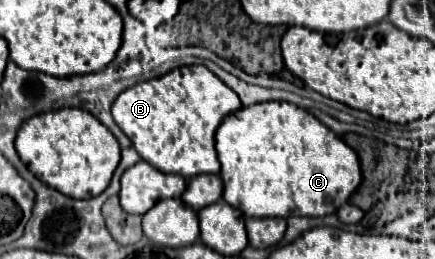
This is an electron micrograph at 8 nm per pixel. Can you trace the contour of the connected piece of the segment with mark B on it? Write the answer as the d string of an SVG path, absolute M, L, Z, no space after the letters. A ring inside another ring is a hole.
M195 64L173 68L159 78L151 78L123 90L115 98L111 114L143 160L153 164L157 170L191 178L195 174L219 172L221 164L217 160L213 136L223 116L239 108L239 96L207 66Z

